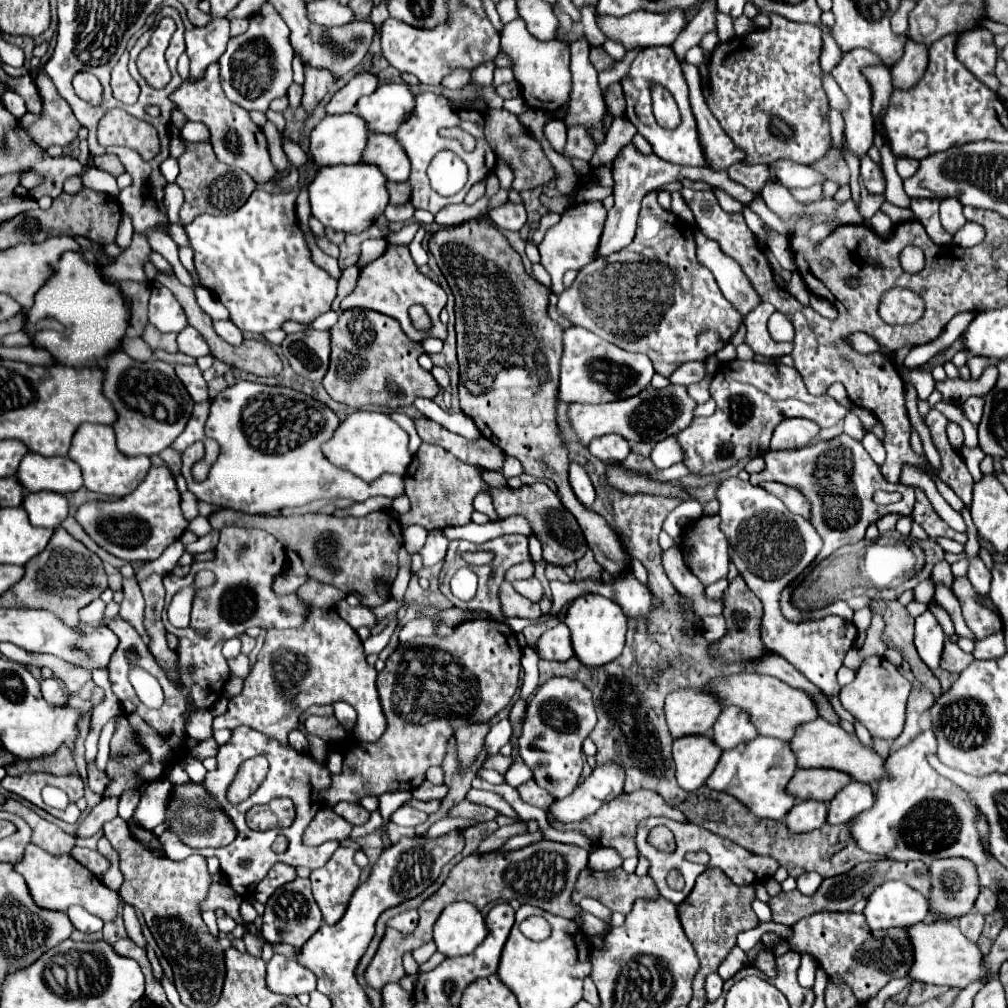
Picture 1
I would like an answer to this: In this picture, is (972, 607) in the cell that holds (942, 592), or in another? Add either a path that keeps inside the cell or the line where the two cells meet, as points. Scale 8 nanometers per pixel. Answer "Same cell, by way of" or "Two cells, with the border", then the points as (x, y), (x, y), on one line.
Two cells, with the border (951, 588), (955, 597), (959, 599), (959, 603), (961, 603), (965, 623), (971, 629), (974, 639)

